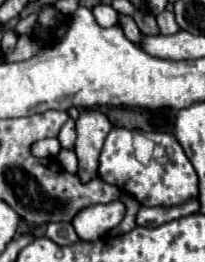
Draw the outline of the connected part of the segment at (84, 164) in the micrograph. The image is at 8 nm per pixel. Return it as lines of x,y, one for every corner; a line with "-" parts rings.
81,111
77,119
75,153
79,157
79,177
83,181
91,181
99,175
99,153
111,129
111,121
101,111

